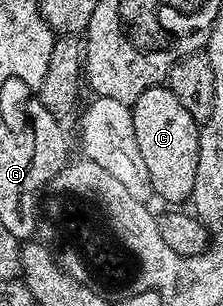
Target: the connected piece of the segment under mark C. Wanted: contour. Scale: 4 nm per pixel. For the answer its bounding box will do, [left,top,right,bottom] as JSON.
[131,84,200,204]

